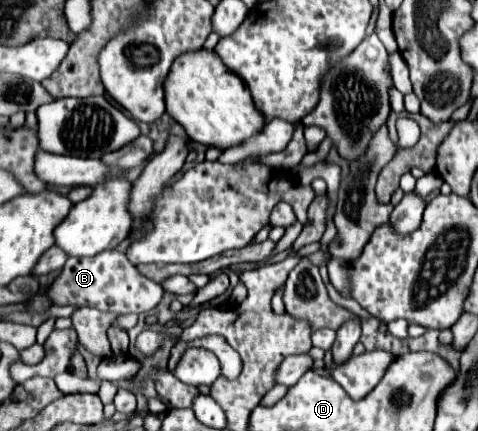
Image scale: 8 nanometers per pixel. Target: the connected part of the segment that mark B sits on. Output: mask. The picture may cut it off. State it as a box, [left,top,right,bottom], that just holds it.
[52,250,164,314]

